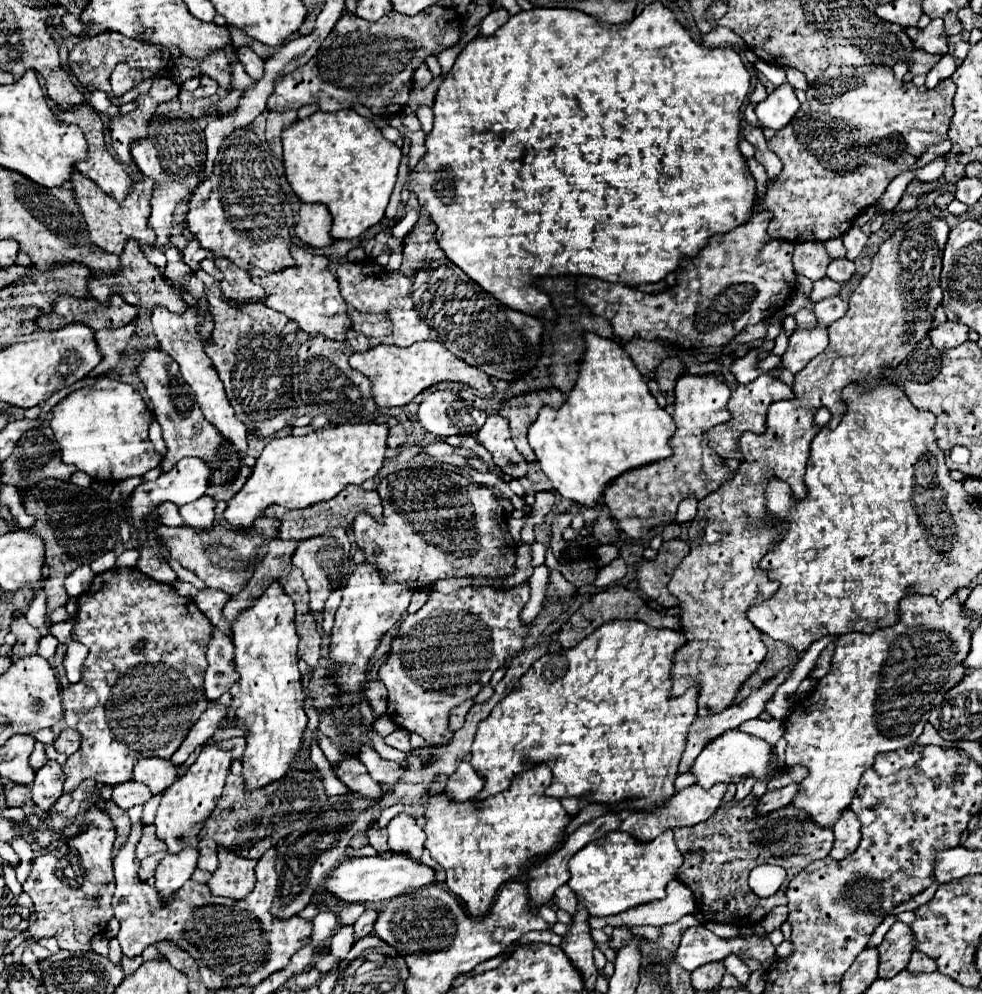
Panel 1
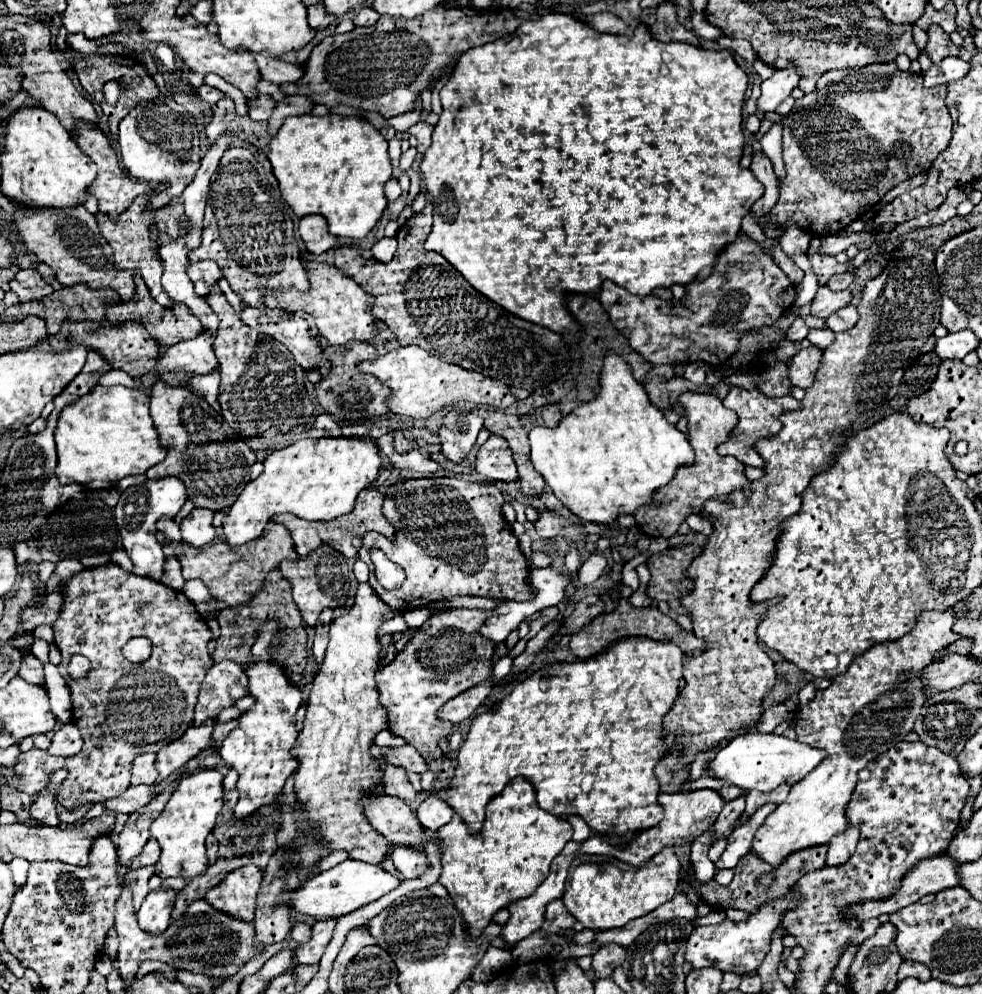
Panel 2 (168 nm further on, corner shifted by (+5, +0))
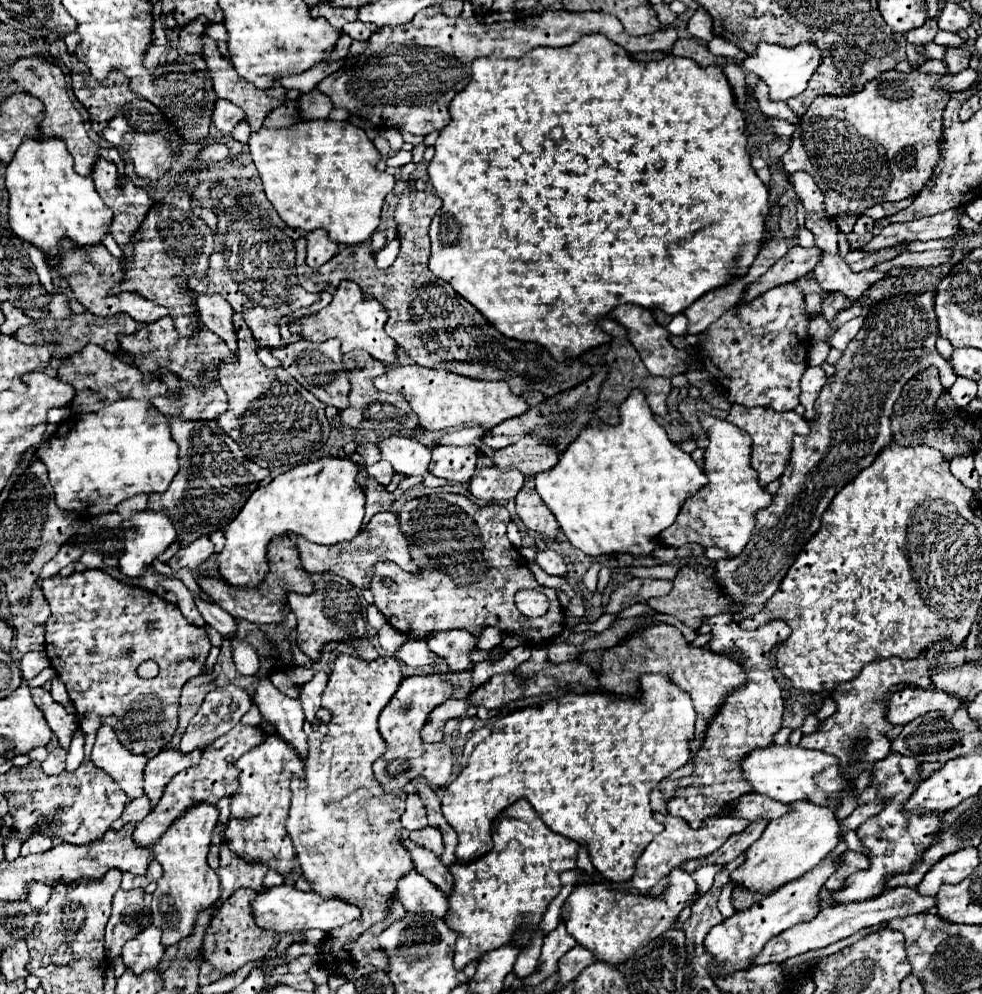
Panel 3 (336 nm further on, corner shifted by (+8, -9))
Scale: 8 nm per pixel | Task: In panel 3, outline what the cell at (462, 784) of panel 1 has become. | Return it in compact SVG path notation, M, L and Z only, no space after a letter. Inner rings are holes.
M424 827L424 829L418 829L418 831L412 831L410 833L410 839L430 851L434 851L436 855L442 853L442 833L436 829L436 827Z

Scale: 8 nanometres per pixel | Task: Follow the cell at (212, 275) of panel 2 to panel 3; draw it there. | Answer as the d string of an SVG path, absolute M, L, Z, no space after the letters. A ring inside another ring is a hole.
M202 293L196 295L196 307L200 313L200 319L206 329L216 333L226 345L236 351L236 335L232 327L232 307L226 303L226 299L218 293Z

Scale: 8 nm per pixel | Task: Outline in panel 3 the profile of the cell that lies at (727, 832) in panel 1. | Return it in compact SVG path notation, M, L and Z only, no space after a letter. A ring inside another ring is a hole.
M734 885L734 895L732 895L732 905L736 911L746 911L752 903L760 901L764 895L762 893L756 893L756 891L750 891L742 885Z

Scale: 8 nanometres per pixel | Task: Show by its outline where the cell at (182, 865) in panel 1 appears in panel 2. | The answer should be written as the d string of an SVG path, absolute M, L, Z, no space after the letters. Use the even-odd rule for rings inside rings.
M157 890L147 894L147 898L143 900L137 912L137 922L141 930L149 934L163 934L167 930L171 910L173 910L171 906L173 896L175 896L173 890Z

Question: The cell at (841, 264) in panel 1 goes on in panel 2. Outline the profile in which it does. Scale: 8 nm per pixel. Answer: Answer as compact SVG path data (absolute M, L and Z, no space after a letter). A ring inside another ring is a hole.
M837 274L837 276L833 276L833 278L827 282L827 286L829 286L833 292L839 292L839 290L849 288L851 282L853 282L853 274Z

